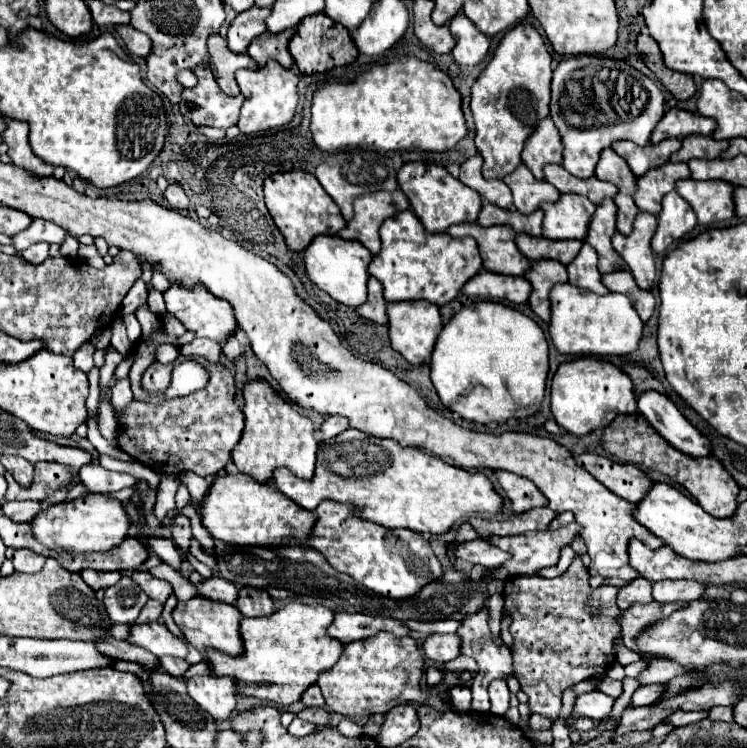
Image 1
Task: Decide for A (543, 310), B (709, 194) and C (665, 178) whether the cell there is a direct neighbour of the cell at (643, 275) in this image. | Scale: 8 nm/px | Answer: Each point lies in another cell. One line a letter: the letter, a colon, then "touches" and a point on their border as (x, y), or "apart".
A: apart
B: apart
C: touches (648, 212)

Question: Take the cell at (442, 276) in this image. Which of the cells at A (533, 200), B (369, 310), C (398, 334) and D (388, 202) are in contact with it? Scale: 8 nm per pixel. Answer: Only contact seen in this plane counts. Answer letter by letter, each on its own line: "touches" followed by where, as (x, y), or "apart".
A: apart
B: touches (382, 287)
C: touches (415, 299)
D: touches (381, 226)

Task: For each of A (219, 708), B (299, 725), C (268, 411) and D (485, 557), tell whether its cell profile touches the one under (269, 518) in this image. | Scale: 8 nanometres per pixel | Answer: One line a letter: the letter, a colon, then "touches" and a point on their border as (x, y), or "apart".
A: apart
B: apart
C: touches (254, 478)
D: apart

